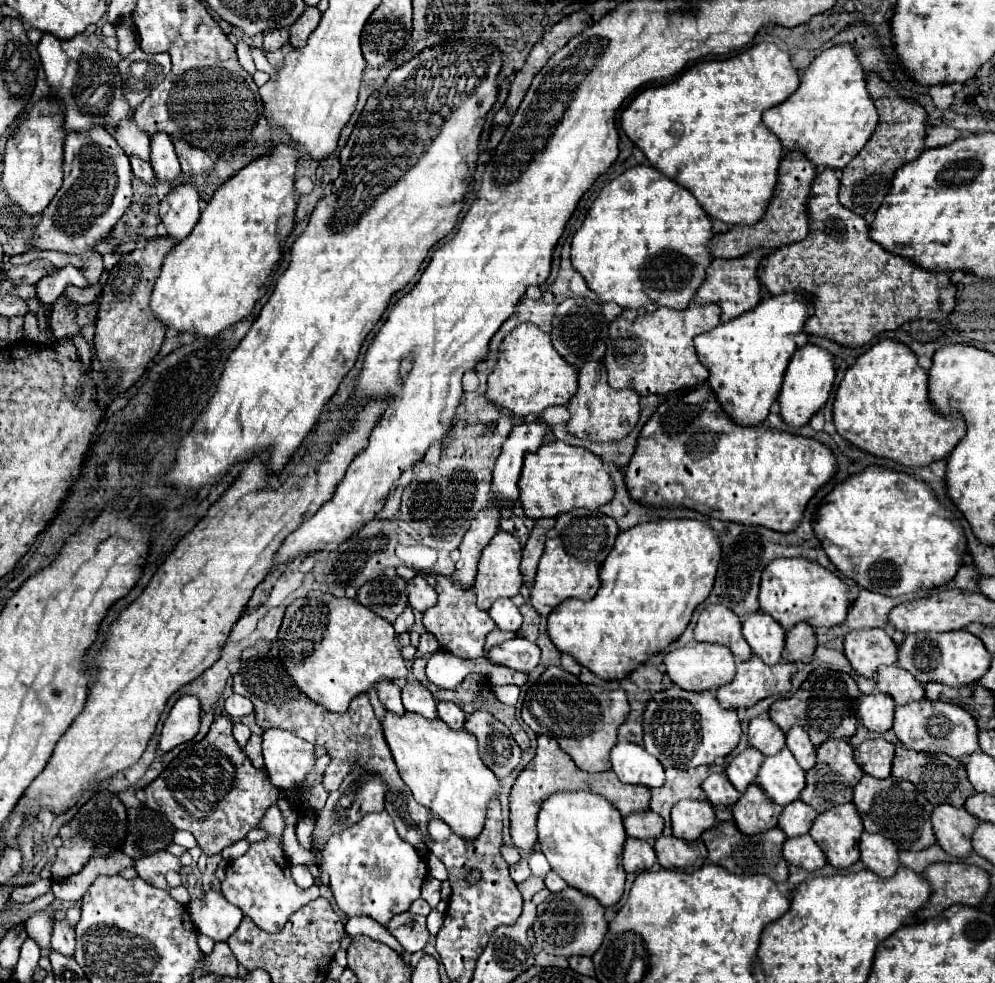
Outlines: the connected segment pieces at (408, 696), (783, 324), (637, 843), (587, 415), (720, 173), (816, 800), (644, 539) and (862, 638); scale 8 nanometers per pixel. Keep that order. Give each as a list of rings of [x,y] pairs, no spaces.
[[[408,683],[402,689],[402,703],[408,713],[416,713],[426,719],[436,719],[436,715],[438,715],[436,701],[422,683]]]
[[[790,291],[790,293],[766,297],[760,301],[760,305],[756,305],[756,309],[740,317],[734,317],[728,323],[720,323],[712,331],[702,333],[694,339],[696,355],[702,361],[702,365],[710,371],[708,383],[714,389],[722,407],[730,413],[732,421],[736,421],[738,425],[756,425],[768,417],[772,403],[778,399],[790,357],[796,351],[794,335],[804,331],[804,323],[810,315],[812,315],[812,301],[808,303],[804,295]]]
[[[626,839],[624,843],[624,871],[626,873],[640,873],[648,871],[656,863],[656,853],[650,841],[640,839]]]
[[[588,361],[578,373],[578,393],[568,403],[572,413],[568,421],[568,431],[576,437],[586,437],[590,441],[620,441],[638,423],[640,417],[640,395],[632,389],[616,391],[606,381],[606,369],[600,361]]]
[[[764,41],[730,59],[696,63],[678,79],[644,89],[624,109],[620,123],[624,133],[644,151],[650,165],[692,191],[712,219],[748,225],[764,217],[776,189],[778,163],[784,153],[778,137],[762,123],[762,113],[786,101],[796,89],[798,71],[790,63],[790,53],[776,43]]]
[[[828,739],[824,745],[818,747],[818,761],[816,767],[806,771],[806,787],[800,793],[800,799],[814,807],[818,813],[852,801],[852,787],[860,781],[862,769],[854,761],[854,751],[846,739]]]
[[[654,519],[638,523],[618,535],[614,549],[600,567],[600,589],[592,601],[566,599],[548,615],[548,635],[560,653],[572,655],[600,679],[622,679],[650,655],[662,651],[688,627],[694,609],[714,587],[720,563],[720,541],[702,521]]]
[[[860,629],[846,635],[844,655],[858,675],[874,677],[880,665],[896,663],[896,645],[884,629]]]

